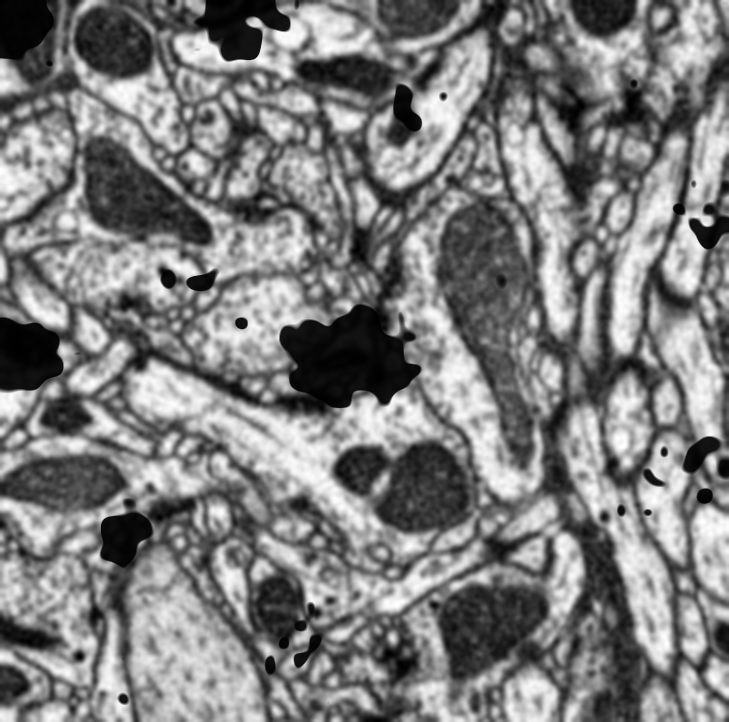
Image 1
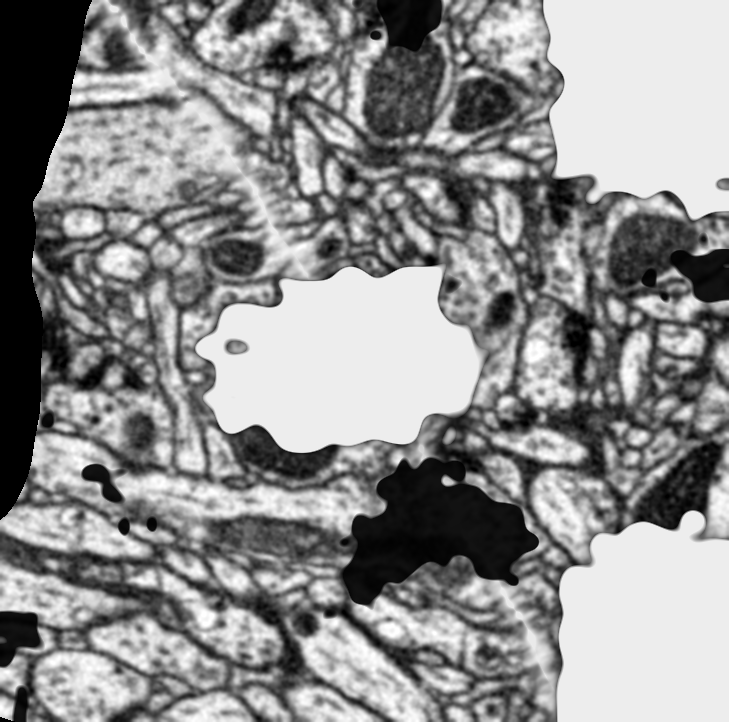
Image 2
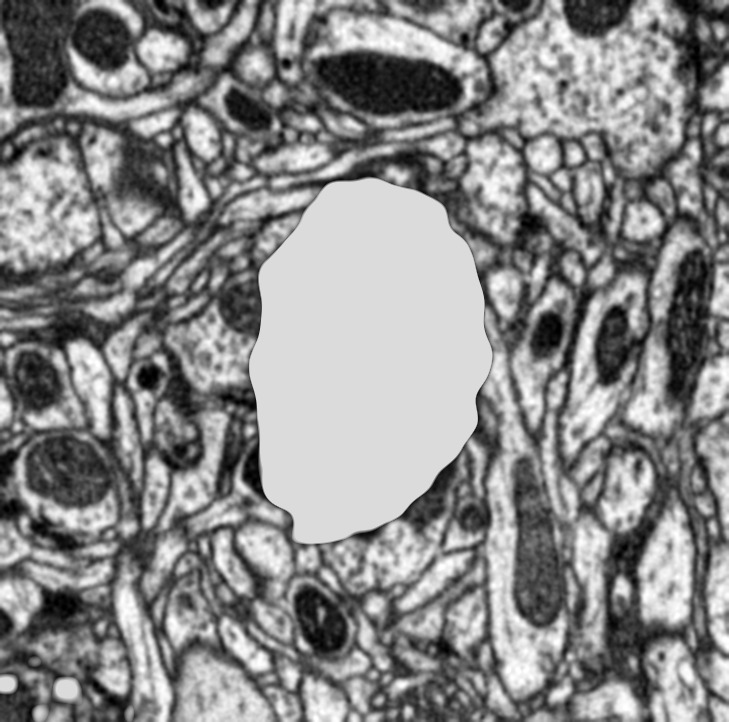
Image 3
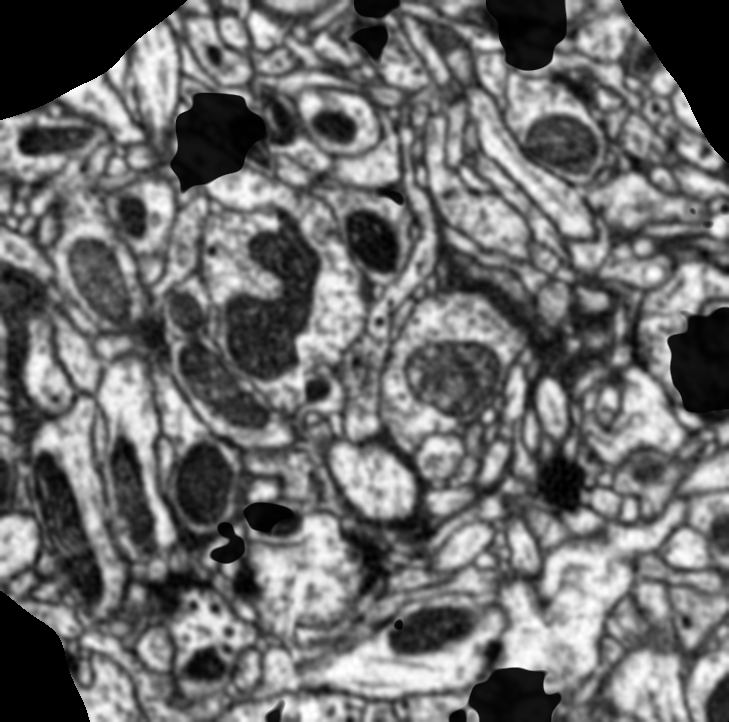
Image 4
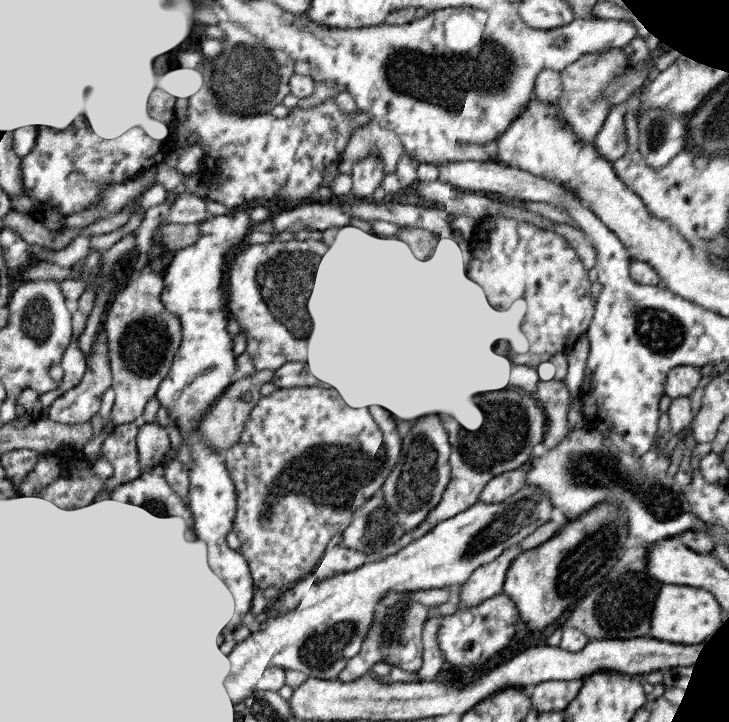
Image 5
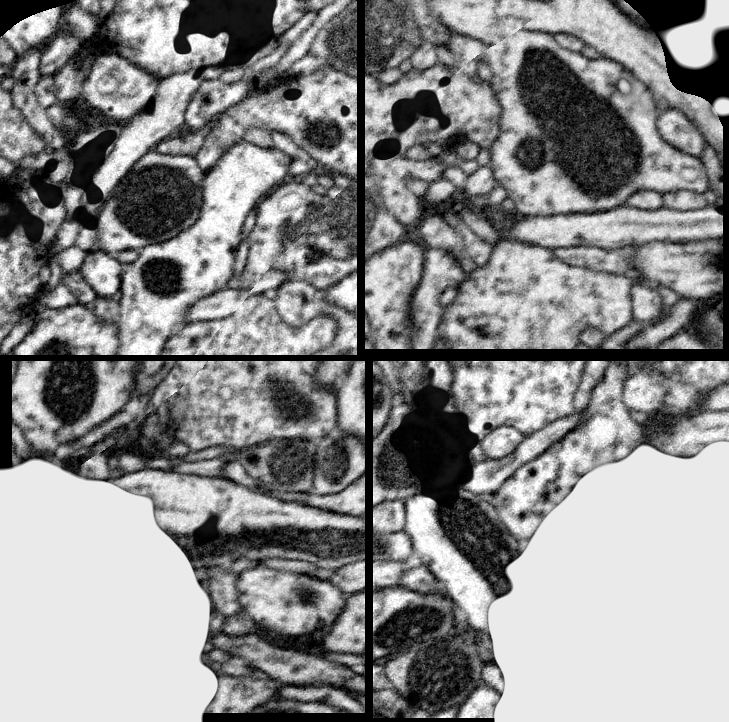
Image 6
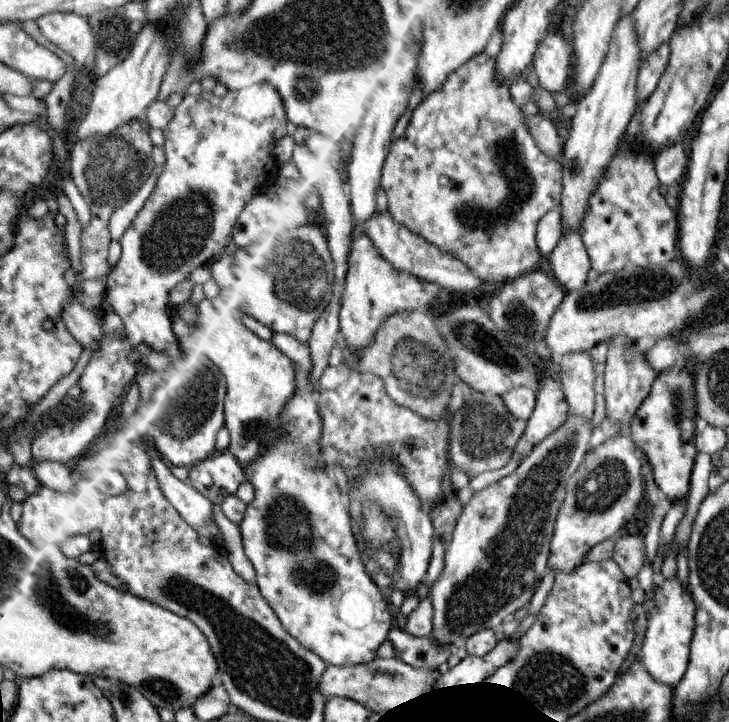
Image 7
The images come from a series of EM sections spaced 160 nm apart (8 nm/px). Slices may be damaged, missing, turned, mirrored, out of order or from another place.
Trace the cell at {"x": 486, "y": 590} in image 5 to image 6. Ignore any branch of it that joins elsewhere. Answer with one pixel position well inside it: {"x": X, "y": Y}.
{"x": 352, "y": 577}

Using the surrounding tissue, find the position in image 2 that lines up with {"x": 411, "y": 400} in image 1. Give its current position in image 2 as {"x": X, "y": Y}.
{"x": 363, "y": 452}

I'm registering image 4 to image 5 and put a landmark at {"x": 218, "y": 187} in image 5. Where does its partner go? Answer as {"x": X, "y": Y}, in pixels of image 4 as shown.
{"x": 576, "y": 371}

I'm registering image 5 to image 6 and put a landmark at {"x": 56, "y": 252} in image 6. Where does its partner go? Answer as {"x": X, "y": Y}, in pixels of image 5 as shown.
{"x": 92, "y": 437}

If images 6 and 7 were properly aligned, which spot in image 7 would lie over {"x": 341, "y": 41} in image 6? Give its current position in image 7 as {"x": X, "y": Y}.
{"x": 110, "y": 182}

